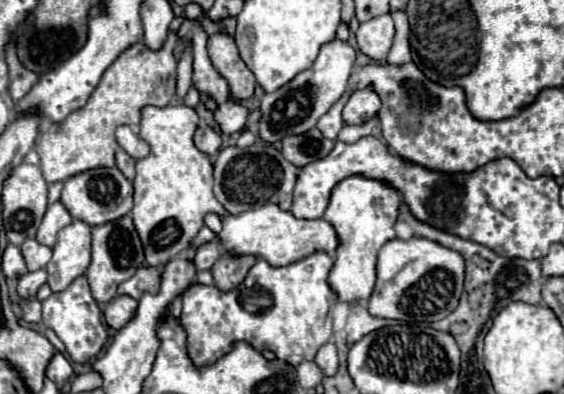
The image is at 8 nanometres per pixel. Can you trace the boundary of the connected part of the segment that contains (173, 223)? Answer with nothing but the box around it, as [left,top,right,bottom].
[133,105,223,265]

